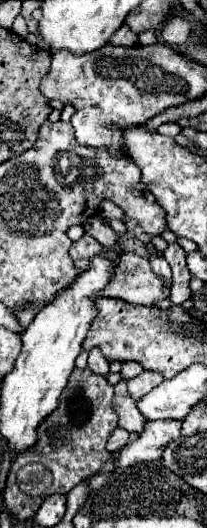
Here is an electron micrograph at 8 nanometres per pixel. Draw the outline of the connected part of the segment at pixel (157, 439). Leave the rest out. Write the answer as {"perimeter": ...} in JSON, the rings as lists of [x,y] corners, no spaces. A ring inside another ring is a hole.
{"perimeter":[[[182,421],[146,423],[142,437],[120,449],[120,459],[116,461],[116,469],[126,469],[134,463],[160,459],[166,445],[180,435],[180,429],[182,429]]]}

